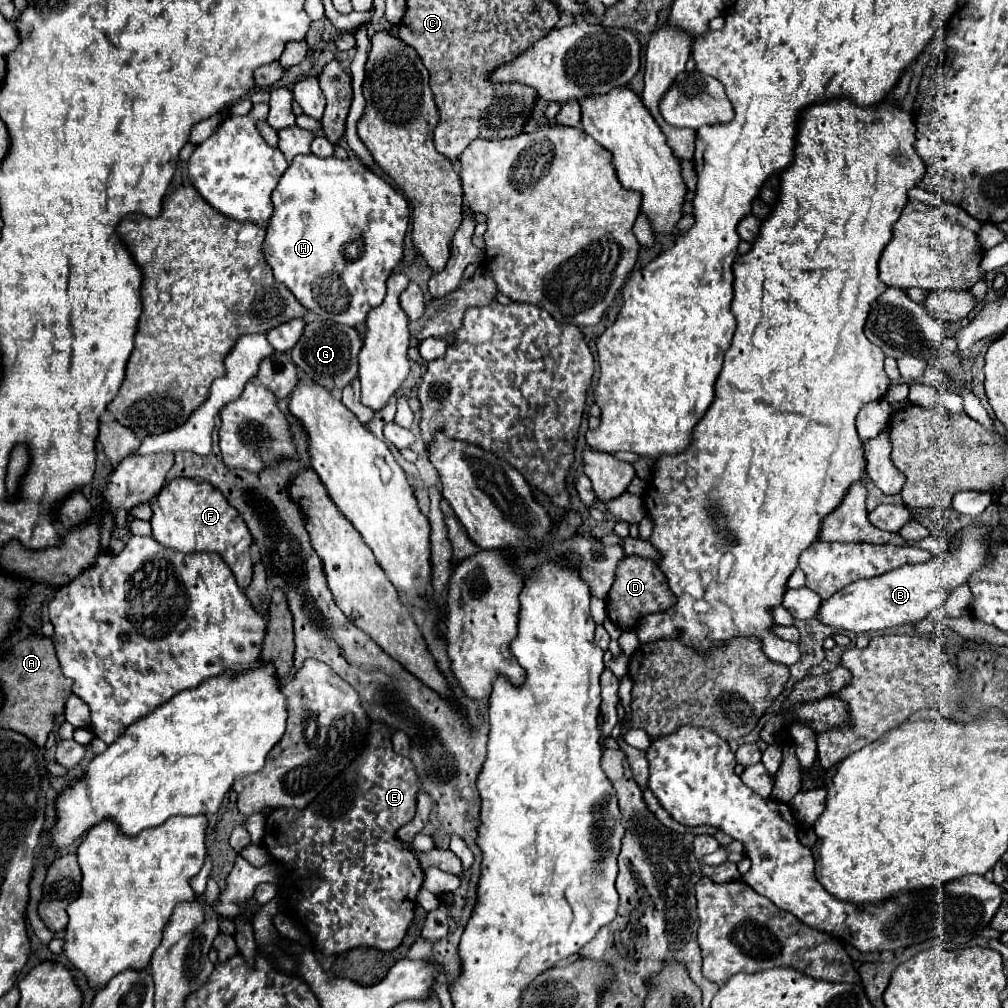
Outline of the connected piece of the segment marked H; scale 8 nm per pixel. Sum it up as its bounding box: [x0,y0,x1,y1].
[263,155,409,327]

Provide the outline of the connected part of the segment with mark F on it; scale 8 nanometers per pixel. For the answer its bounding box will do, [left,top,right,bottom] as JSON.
[151,477,253,589]

